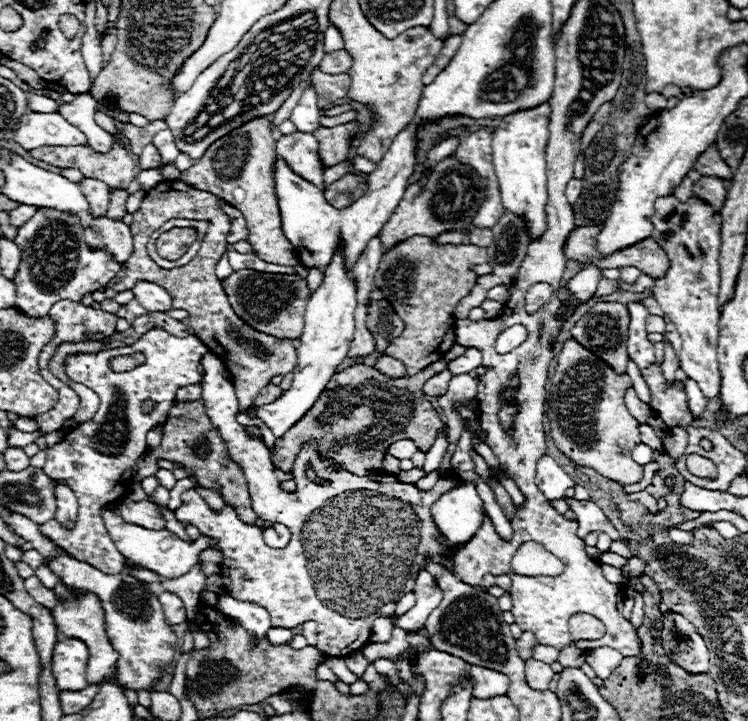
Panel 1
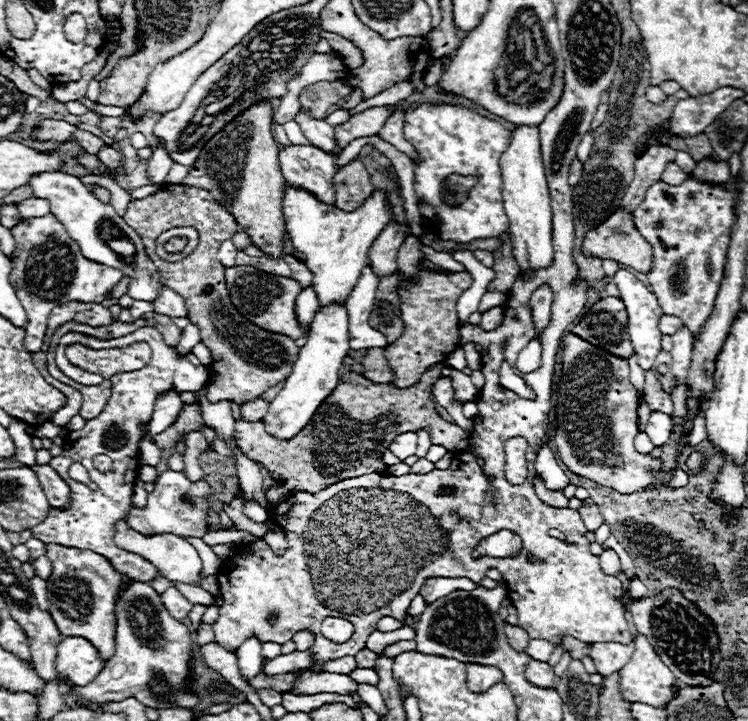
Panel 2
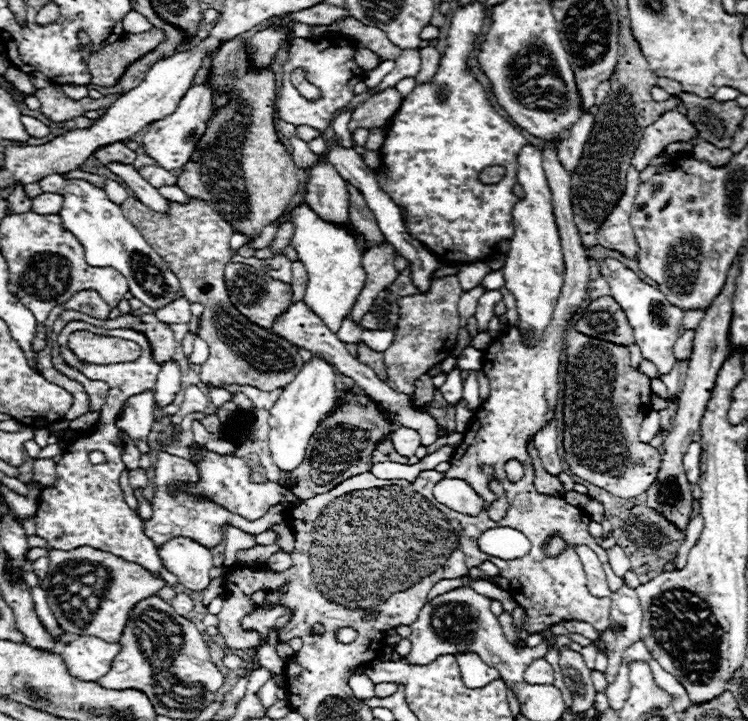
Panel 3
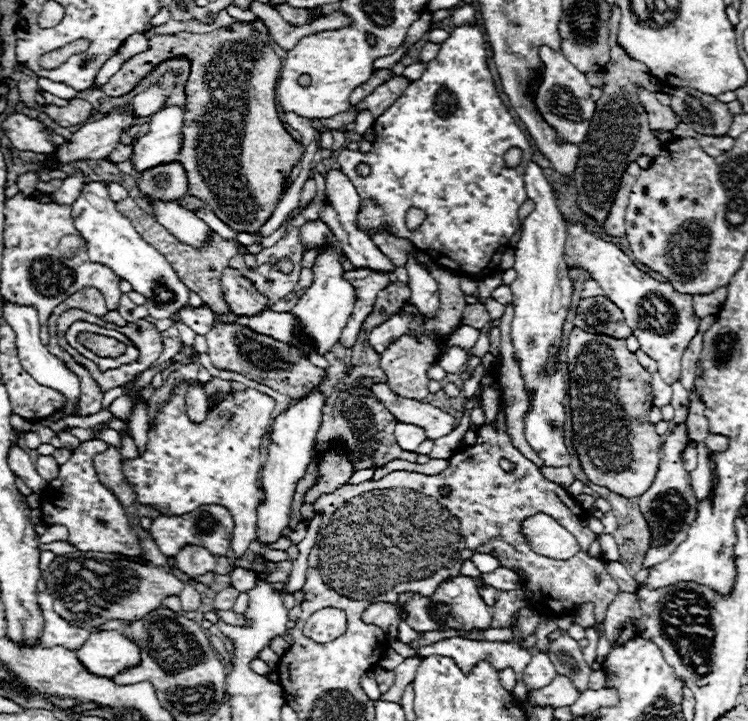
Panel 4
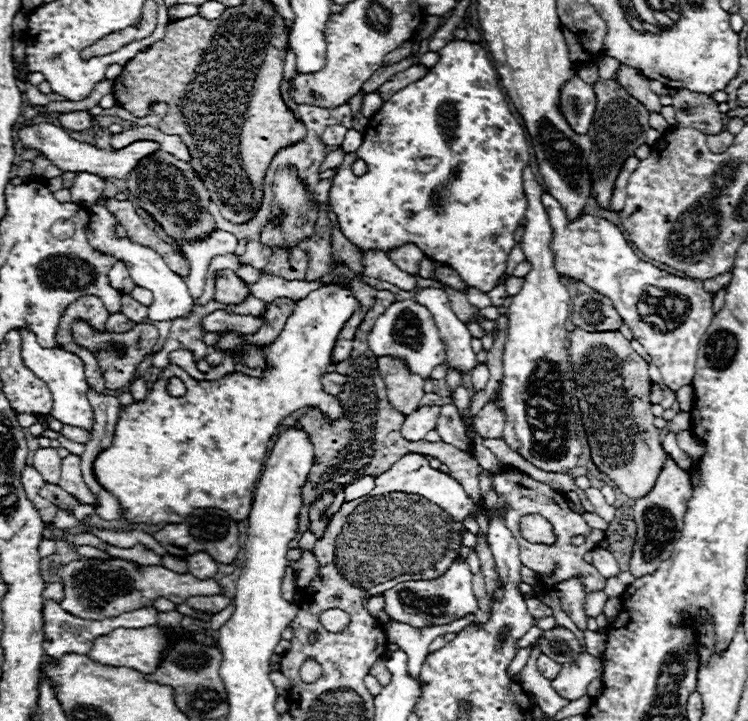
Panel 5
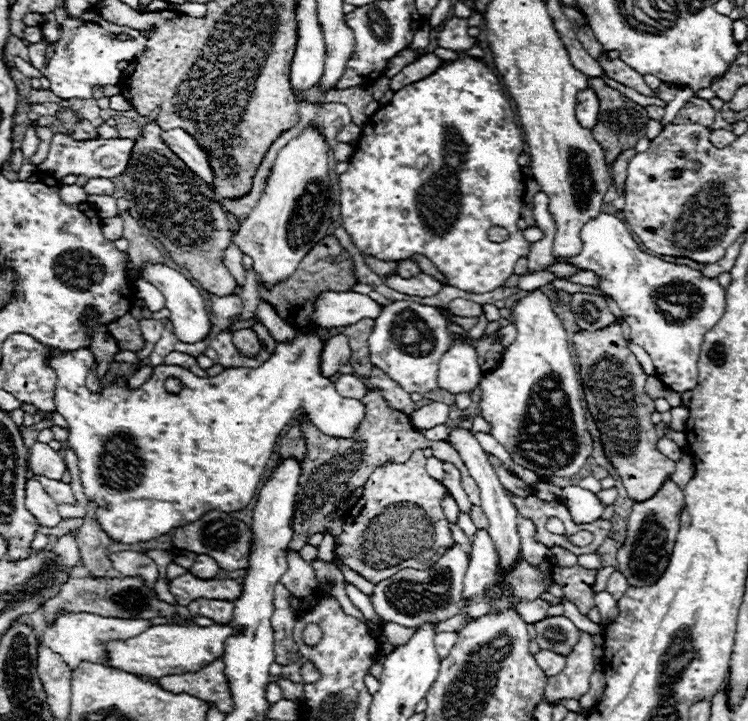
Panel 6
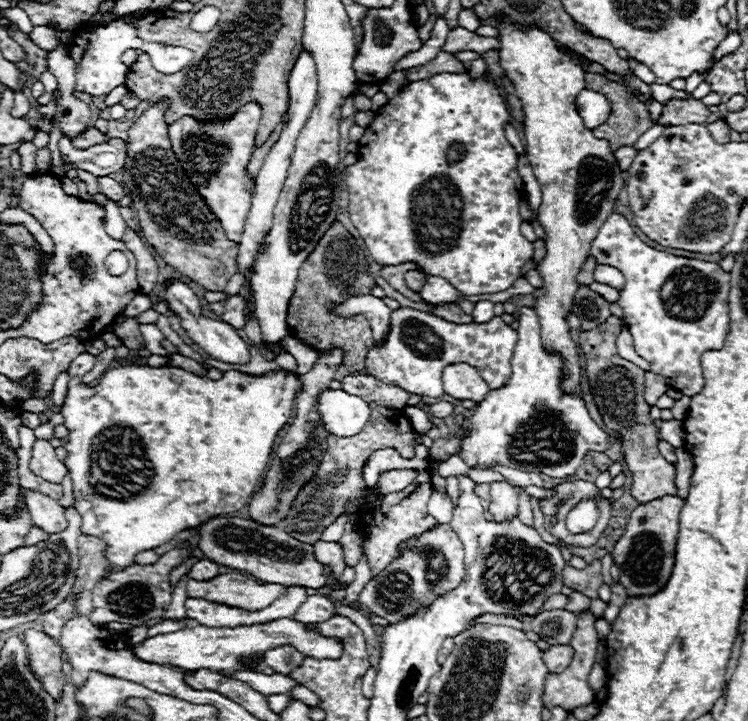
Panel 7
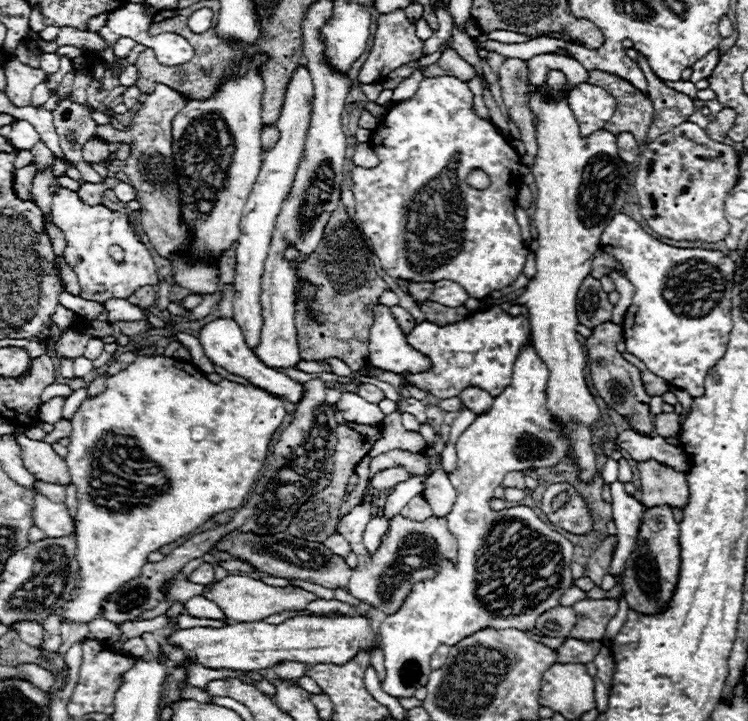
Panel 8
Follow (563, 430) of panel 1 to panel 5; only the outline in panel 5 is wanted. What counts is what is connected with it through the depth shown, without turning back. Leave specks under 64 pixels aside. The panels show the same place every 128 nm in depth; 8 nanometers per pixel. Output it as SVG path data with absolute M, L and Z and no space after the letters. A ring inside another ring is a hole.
M576 328L570 332L568 354L576 374L576 398L592 462L628 498L642 498L652 490L666 462L660 430L652 424L648 364L620 332L586 332Z

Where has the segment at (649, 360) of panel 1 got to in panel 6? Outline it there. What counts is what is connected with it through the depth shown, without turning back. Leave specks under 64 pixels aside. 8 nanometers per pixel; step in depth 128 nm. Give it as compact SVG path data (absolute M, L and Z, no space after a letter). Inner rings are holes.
M536 192L532 200L532 212L536 226L544 230L544 240L528 252L528 270L540 272L554 264L572 264L580 270L594 272L602 280L594 286L602 294L614 298L624 312L624 320L632 330L632 342L642 346L654 366L656 376L674 392L692 390L698 382L698 354L704 334L722 318L726 308L726 294L718 280L702 278L698 270L688 266L670 264L644 254L634 242L628 228L612 214L598 214L594 220L586 222L580 230L582 250L572 258L556 258L552 254L552 242L556 236L556 222L548 210L548 196Z

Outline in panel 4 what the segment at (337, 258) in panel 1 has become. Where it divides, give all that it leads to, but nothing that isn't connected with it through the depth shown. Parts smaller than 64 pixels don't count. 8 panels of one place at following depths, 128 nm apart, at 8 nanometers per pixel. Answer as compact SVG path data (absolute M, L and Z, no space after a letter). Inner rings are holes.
M310 390L296 404L288 406L282 414L278 414L272 422L268 460L264 464L262 480L260 480L260 486L266 490L266 502L258 508L258 540L264 544L276 542L280 538L280 530L290 524L292 494L296 482L304 476L312 460L312 448L316 444L316 434L320 428L320 416L324 404L326 404L326 396L320 390Z

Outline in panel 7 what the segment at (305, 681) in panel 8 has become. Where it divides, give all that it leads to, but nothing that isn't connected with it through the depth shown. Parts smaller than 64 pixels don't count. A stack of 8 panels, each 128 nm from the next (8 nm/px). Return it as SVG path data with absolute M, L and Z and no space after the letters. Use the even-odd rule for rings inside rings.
M238 670L232 674L234 678L240 678L242 682L248 682L248 686L252 686L254 690L258 690L264 696L270 694L288 694L290 688L294 688L298 682L292 682L292 678L284 676L284 674L272 674L266 676L262 672L248 672L248 670Z

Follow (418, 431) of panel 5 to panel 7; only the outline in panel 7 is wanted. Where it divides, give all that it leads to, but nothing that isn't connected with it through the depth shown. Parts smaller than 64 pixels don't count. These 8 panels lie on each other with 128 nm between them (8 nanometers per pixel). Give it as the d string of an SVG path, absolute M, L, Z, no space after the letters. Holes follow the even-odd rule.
M436 402L436 404L430 406L428 412L432 416L436 416L436 418L446 418L446 416L450 416L454 412L454 406L450 402Z

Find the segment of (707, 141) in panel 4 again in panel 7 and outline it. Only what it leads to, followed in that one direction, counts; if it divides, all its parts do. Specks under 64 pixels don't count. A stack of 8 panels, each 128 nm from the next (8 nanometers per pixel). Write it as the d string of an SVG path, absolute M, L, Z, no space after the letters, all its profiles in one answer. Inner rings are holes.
M724 120L708 124L708 130L710 130L710 136L714 138L714 142L720 142L720 144L730 142L730 126Z

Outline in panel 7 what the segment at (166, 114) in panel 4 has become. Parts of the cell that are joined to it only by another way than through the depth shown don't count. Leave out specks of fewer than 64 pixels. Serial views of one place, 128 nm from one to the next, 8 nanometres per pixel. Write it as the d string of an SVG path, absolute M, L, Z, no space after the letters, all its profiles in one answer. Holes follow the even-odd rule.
M62 136L58 142L58 148L62 152L62 160L74 164L74 168L64 172L62 178L76 176L74 174L76 170L86 170L94 176L110 176L114 172L120 172L126 162L126 142L120 138L110 138L104 144L78 150L72 146L70 138Z

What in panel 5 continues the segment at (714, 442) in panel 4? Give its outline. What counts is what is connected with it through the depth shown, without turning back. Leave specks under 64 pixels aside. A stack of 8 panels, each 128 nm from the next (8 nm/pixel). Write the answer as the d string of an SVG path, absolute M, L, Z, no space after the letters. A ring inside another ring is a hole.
M684 386L676 392L676 400L680 404L680 412L690 412L694 406L694 388L692 386ZM686 430L678 432L676 442L678 442L678 446L680 446L684 452L692 454L692 458L696 458L696 460L706 454L706 446L704 446L700 440L696 440L694 434L690 434L690 432L686 432Z

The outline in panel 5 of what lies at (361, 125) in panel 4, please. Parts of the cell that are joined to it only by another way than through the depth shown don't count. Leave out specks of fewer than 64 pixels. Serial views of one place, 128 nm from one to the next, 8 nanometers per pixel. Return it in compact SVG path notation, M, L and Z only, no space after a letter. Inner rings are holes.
M372 92L372 94L368 94L366 98L364 98L364 102L362 102L362 116L366 116L366 118L372 118L378 110L382 108L382 100L380 100L380 94L378 92Z

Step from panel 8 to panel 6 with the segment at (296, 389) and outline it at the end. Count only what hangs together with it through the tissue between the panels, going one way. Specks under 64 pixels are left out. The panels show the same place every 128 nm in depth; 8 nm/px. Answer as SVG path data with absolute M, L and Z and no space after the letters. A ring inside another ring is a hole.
M146 262L142 266L142 278L146 282L150 282L152 286L156 286L162 294L164 294L164 300L166 300L166 308L170 310L170 322L174 326L174 332L176 336L182 340L182 342L198 342L202 340L208 330L210 330L210 322L208 322L208 312L204 308L204 298L200 294L200 290L186 278L182 276L180 272L164 266L164 264L152 264L152 262Z

